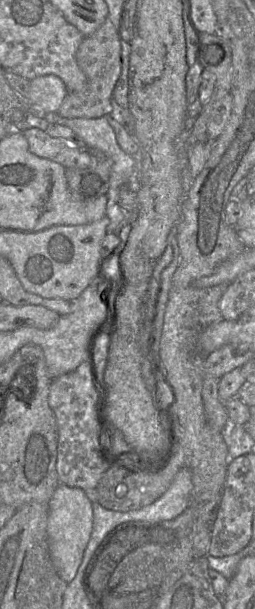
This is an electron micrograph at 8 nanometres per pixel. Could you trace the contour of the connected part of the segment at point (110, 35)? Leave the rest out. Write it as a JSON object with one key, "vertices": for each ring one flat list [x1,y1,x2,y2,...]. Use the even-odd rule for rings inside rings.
{"vertices":[[109,18,93,34,83,38,76,52,76,61,86,77,86,84,80,91,68,92,56,113,64,118,98,118,110,115,112,93,121,71,121,44,118,29]]}

